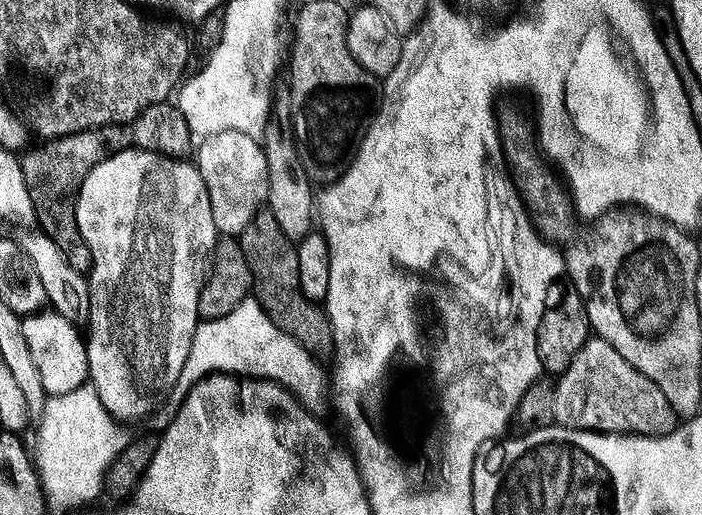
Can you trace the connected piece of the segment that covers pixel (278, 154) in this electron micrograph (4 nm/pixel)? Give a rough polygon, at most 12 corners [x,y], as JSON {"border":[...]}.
{"border":[[269,123],[267,211],[294,242],[314,228],[314,185],[291,127]]}

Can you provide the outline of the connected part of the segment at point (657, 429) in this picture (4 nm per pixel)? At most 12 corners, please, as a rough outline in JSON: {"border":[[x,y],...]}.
{"border":[[593,335],[559,373],[554,421],[664,436],[662,390]]}

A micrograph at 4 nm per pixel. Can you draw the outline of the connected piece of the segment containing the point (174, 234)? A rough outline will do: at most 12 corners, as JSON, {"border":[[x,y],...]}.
{"border":[[195,163],[86,174],[88,380],[151,417],[218,239]]}

